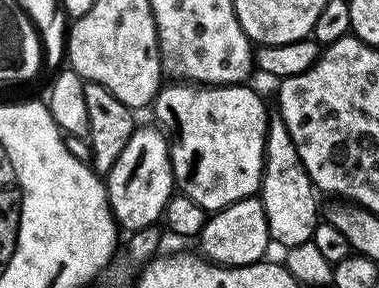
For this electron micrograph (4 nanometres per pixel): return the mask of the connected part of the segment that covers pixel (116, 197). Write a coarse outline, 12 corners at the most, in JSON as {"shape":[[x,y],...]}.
{"shape":[[140,125],[105,174],[127,232],[156,225],[177,190],[167,135]]}

